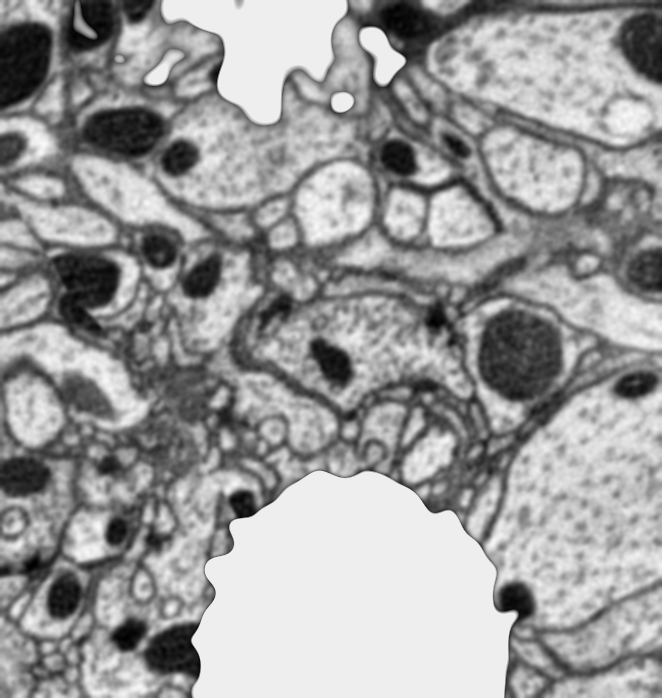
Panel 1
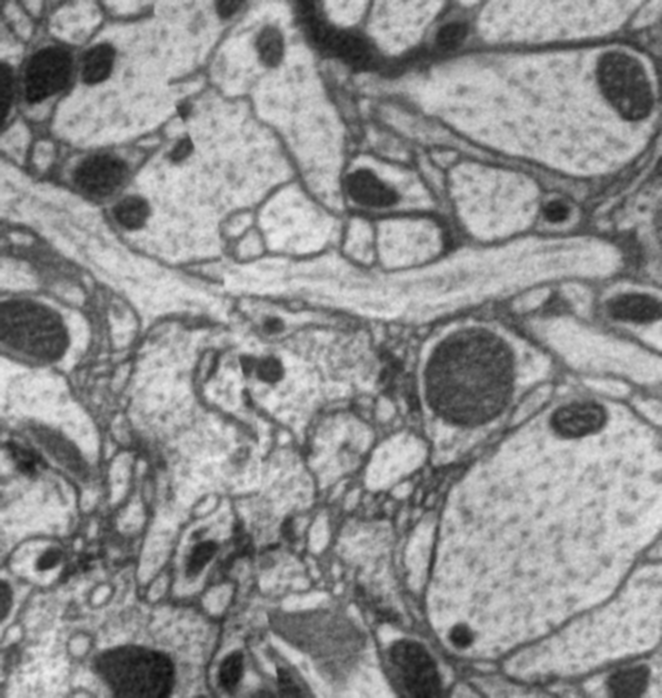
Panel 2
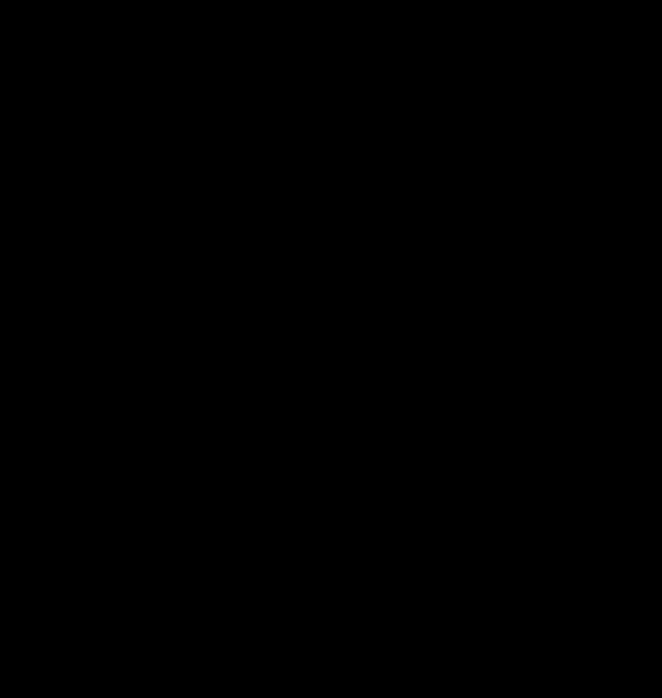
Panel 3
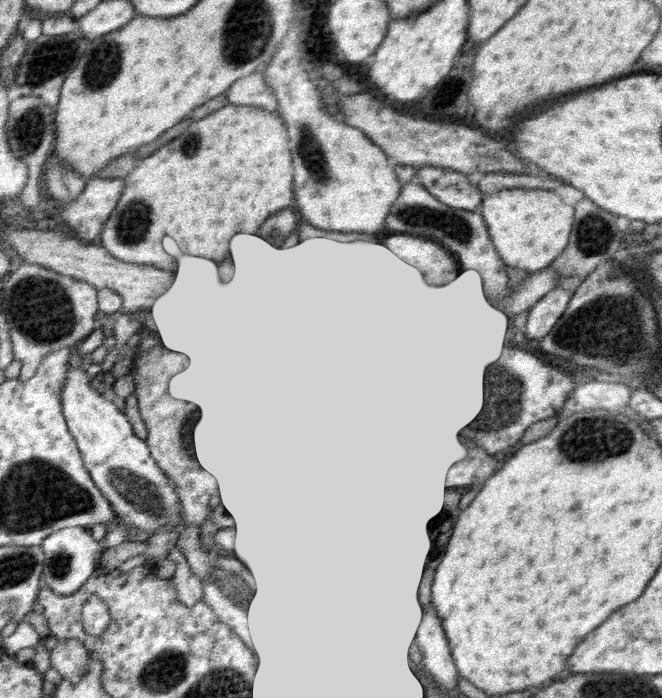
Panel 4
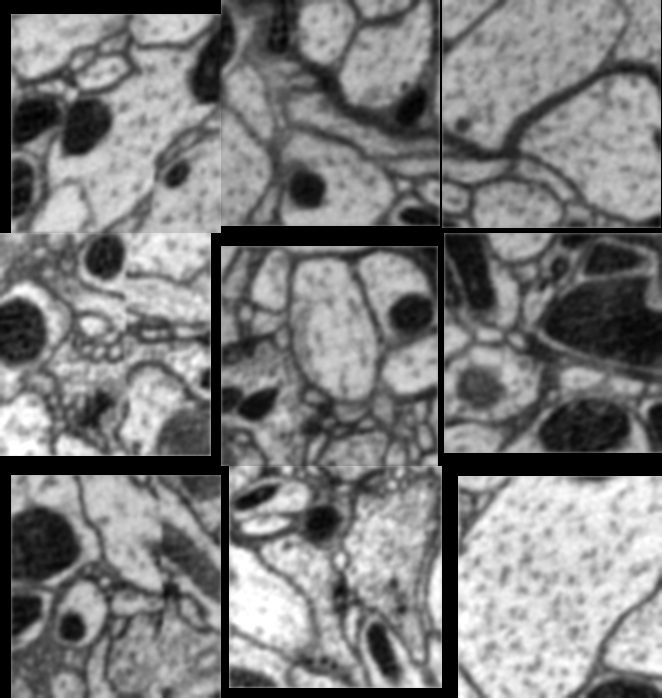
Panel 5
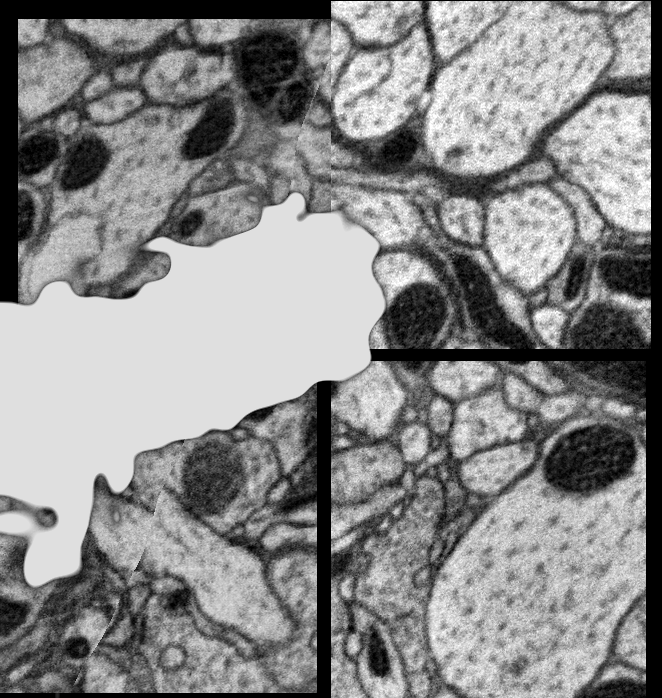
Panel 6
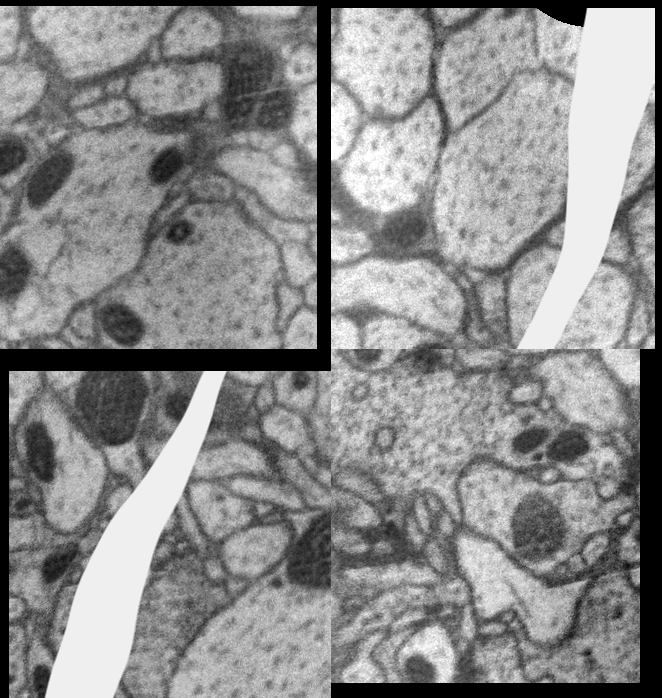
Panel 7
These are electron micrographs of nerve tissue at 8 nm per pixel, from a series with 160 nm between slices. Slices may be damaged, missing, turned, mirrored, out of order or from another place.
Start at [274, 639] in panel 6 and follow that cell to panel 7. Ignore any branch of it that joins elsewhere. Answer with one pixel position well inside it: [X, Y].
[550, 612]

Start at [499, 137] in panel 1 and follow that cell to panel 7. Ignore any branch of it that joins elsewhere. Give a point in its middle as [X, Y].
[584, 306]

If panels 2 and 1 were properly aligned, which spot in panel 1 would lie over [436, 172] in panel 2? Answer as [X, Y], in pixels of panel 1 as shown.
[482, 146]

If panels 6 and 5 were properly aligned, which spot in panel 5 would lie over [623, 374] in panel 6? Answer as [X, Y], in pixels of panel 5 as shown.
[621, 348]

